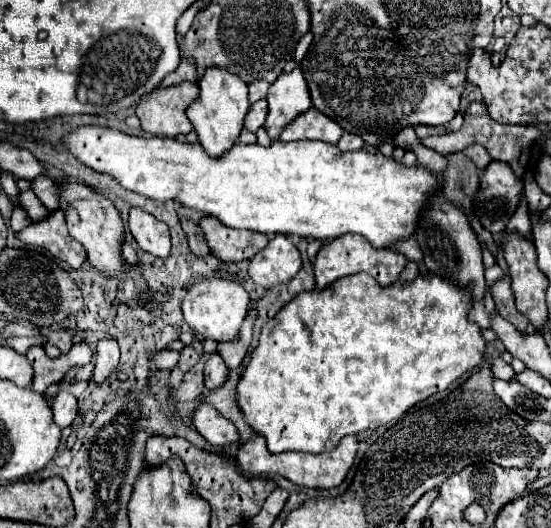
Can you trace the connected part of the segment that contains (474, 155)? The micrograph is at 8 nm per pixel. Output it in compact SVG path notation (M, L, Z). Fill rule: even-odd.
M473 144L473 146L465 148L463 152L479 170L483 170L491 162L491 156L485 152L485 148L481 148L481 144Z

